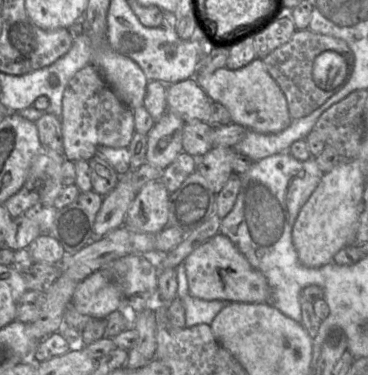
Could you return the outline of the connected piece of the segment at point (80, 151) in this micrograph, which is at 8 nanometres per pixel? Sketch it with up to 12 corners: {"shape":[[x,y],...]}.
{"shape":[[92,64],[65,87],[64,157],[128,147],[132,109]]}

